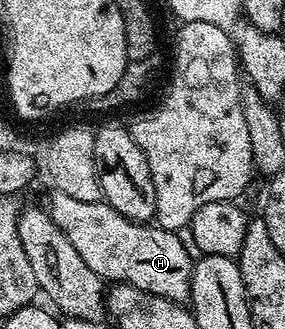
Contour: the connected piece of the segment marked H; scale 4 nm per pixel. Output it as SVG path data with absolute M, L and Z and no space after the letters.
M56 190L50 193L49 217L67 234L67 242L75 246L79 258L83 258L102 281L130 284L147 294L172 300L174 304L184 305L188 301L195 260L189 257L190 245L186 241L185 245L178 233L159 228L153 222L129 220L101 200L79 202L79 198L71 198L71 194Z

